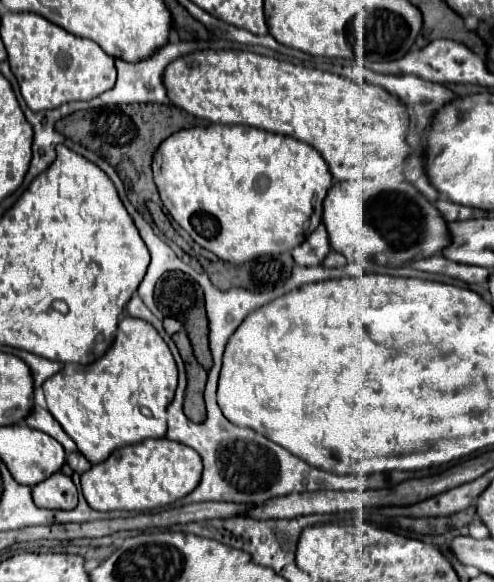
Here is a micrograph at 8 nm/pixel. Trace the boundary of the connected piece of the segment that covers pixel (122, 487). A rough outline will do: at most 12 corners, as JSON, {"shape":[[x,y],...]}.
{"shape":[[168,438],[114,450],[80,476],[94,510],[146,512],[198,486]]}

